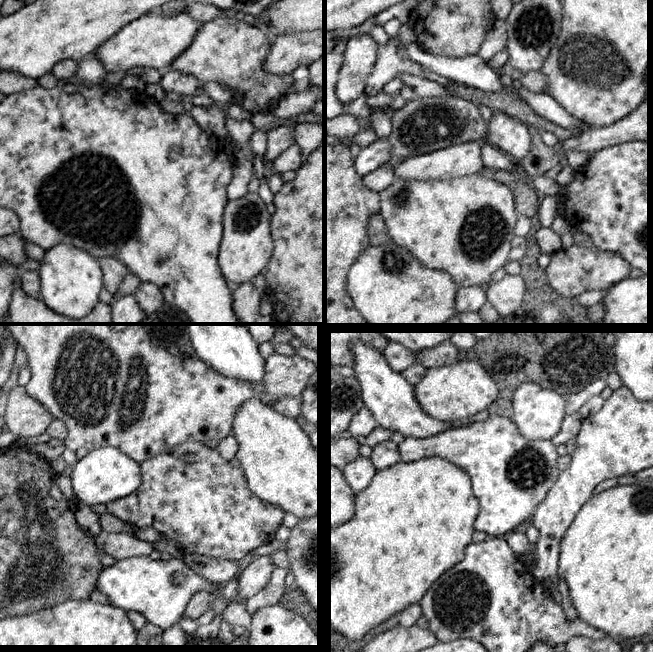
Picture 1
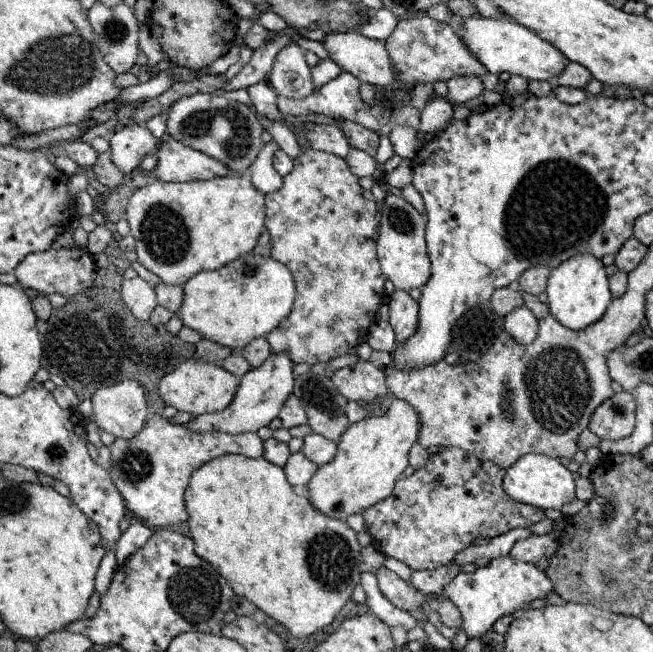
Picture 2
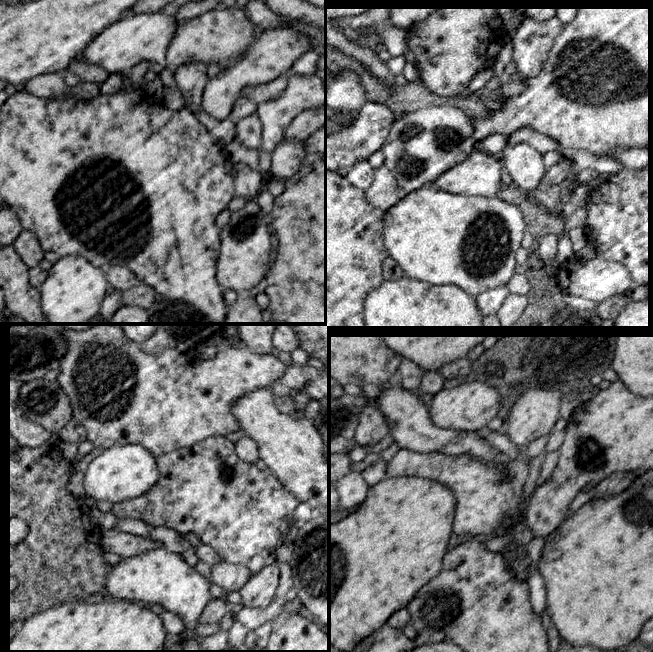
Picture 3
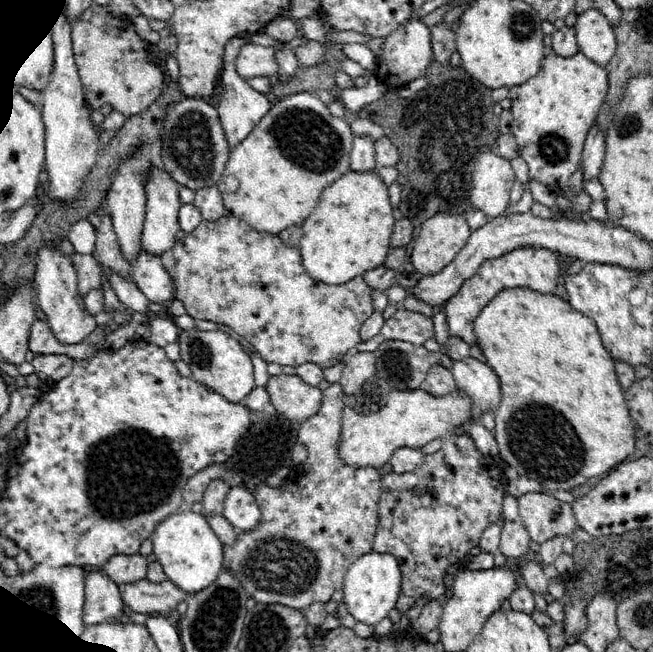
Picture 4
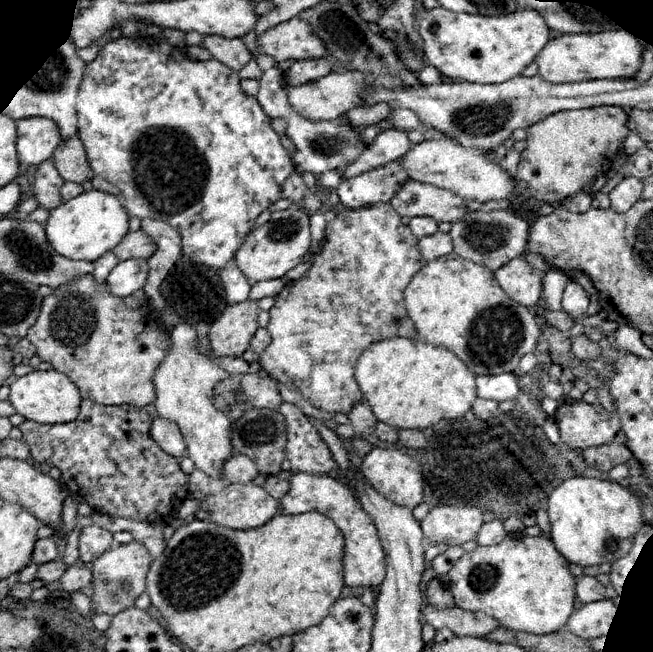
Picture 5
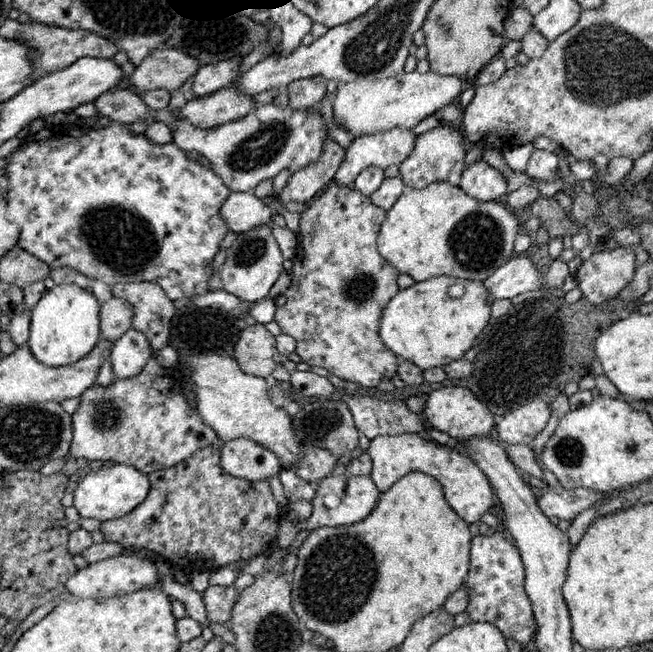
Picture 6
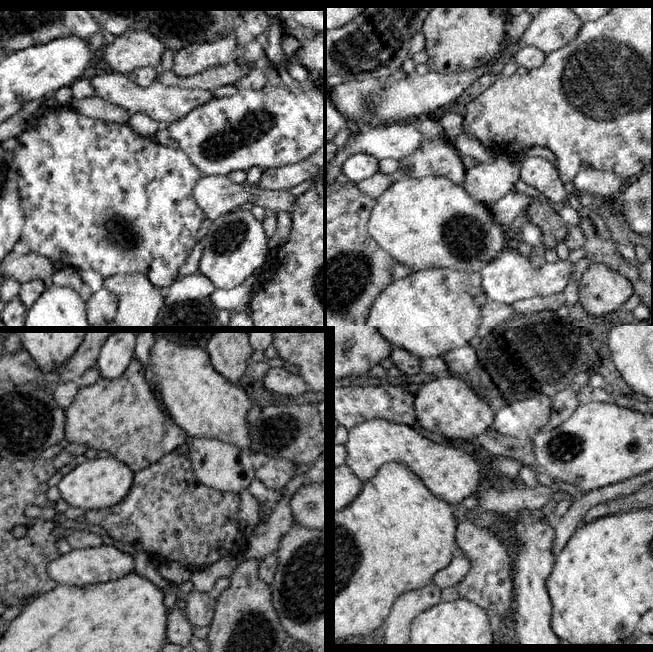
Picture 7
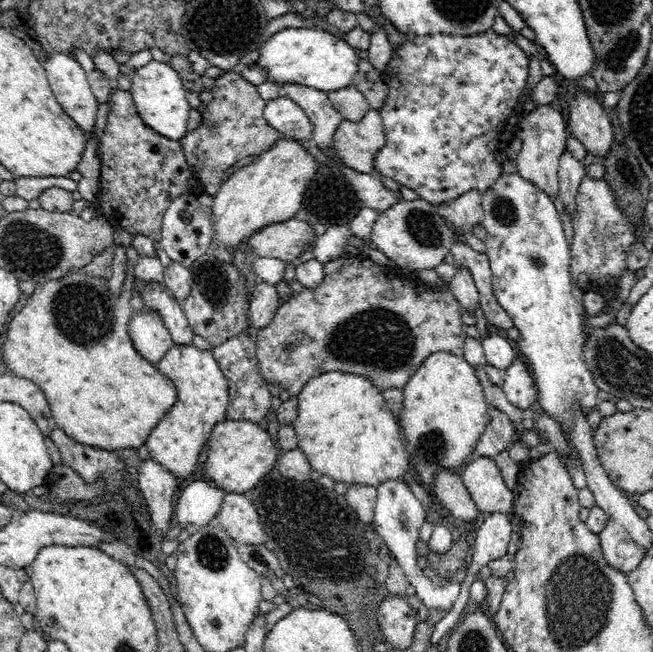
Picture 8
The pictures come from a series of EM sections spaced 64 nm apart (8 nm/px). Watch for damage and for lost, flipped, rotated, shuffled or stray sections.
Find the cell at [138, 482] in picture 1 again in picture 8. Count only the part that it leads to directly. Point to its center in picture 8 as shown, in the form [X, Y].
[160, 104]

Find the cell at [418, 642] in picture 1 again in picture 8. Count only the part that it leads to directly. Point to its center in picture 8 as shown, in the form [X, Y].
[8, 388]

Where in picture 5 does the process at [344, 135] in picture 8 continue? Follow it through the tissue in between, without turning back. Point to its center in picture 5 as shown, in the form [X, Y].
[169, 252]

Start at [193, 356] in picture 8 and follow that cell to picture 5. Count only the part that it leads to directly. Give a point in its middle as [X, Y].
[364, 560]

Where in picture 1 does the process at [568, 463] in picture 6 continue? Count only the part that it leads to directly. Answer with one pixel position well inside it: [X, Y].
[627, 436]

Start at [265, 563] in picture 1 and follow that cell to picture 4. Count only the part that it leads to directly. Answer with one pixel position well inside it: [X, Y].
[544, 515]

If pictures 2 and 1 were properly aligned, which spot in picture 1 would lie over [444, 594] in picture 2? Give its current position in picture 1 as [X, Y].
[198, 587]

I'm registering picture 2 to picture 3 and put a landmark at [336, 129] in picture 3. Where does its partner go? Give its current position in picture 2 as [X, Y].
[308, 115]

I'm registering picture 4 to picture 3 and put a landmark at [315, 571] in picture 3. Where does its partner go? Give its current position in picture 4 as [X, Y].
[550, 455]

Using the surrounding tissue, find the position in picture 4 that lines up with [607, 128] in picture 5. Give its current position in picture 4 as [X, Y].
[90, 20]

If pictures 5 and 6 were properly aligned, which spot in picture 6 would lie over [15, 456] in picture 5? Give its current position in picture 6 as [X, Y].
[112, 560]

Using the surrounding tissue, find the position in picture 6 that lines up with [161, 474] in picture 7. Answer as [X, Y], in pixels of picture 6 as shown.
[178, 473]

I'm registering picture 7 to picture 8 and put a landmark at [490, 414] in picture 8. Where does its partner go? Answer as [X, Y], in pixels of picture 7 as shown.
[427, 173]

